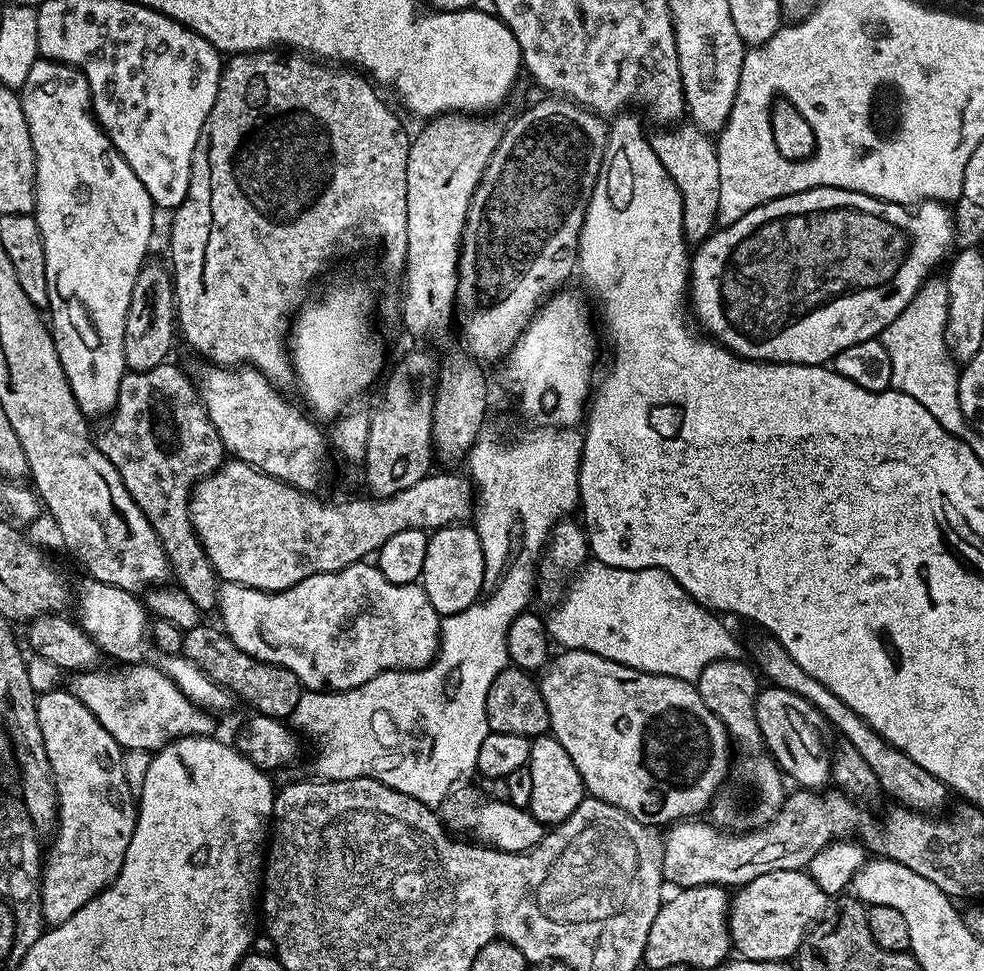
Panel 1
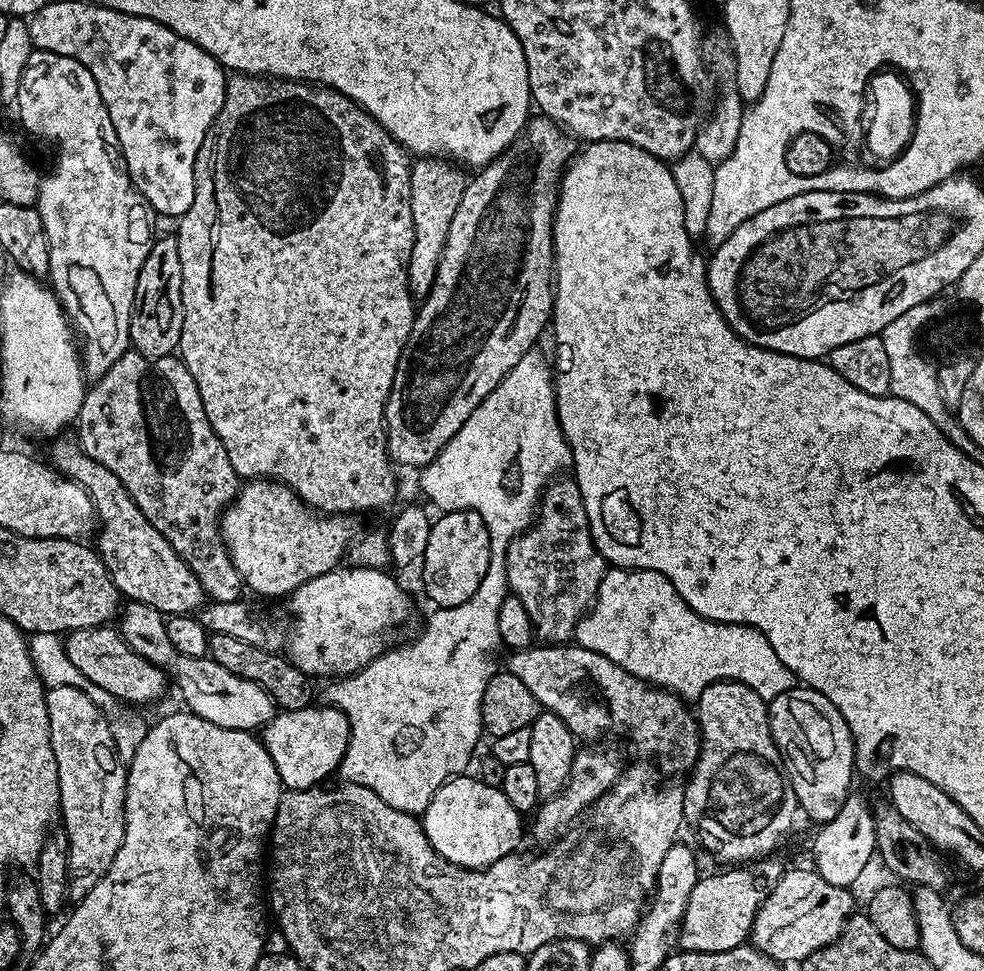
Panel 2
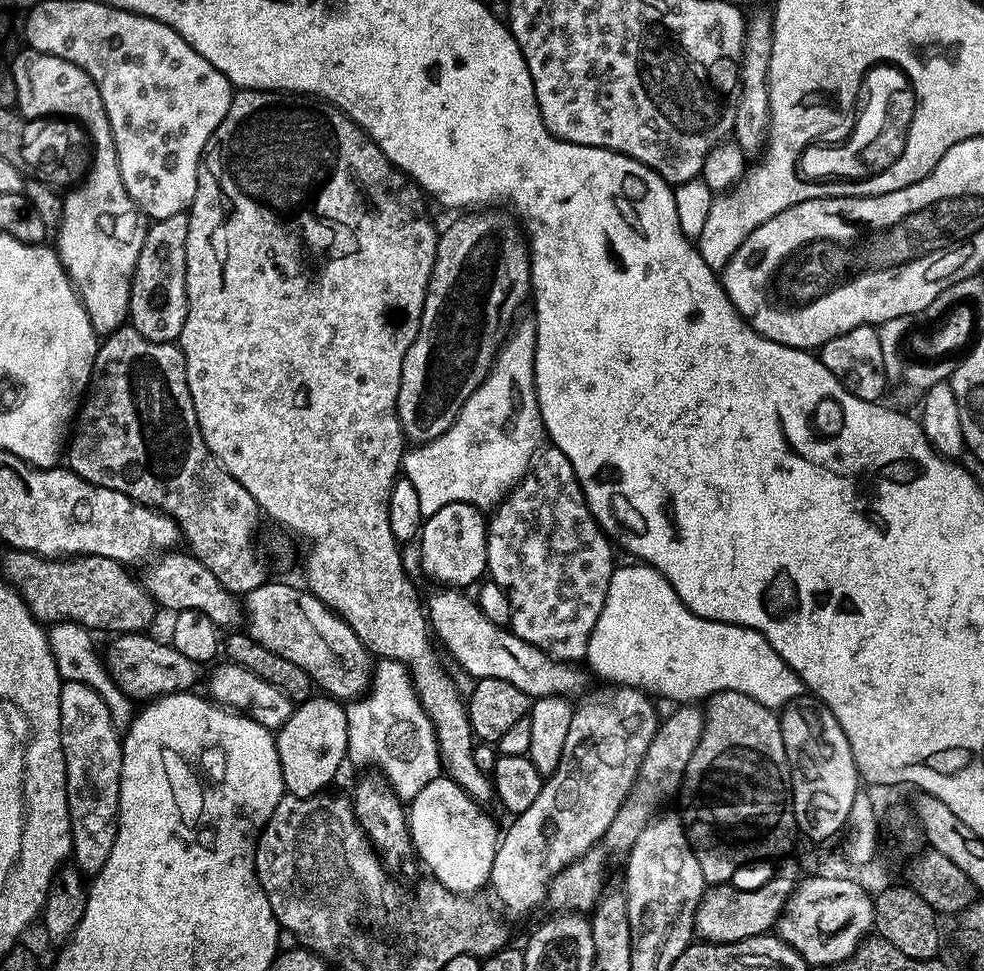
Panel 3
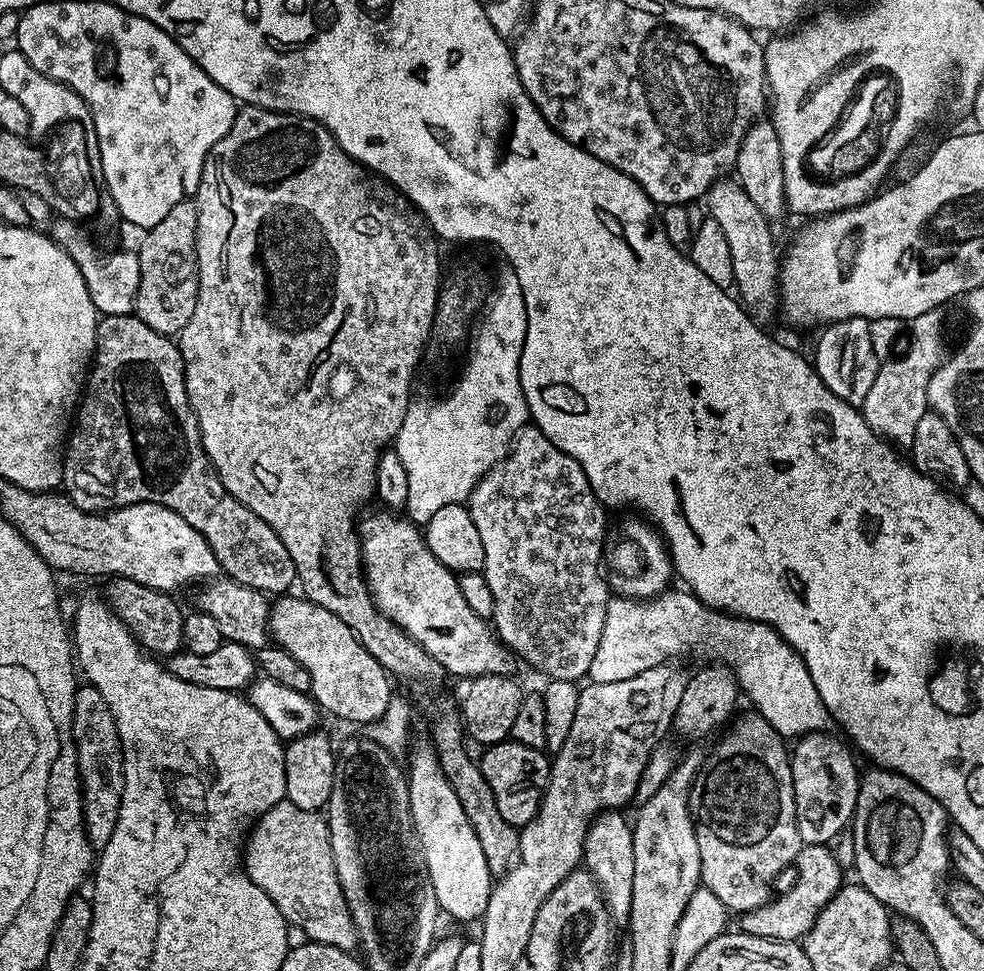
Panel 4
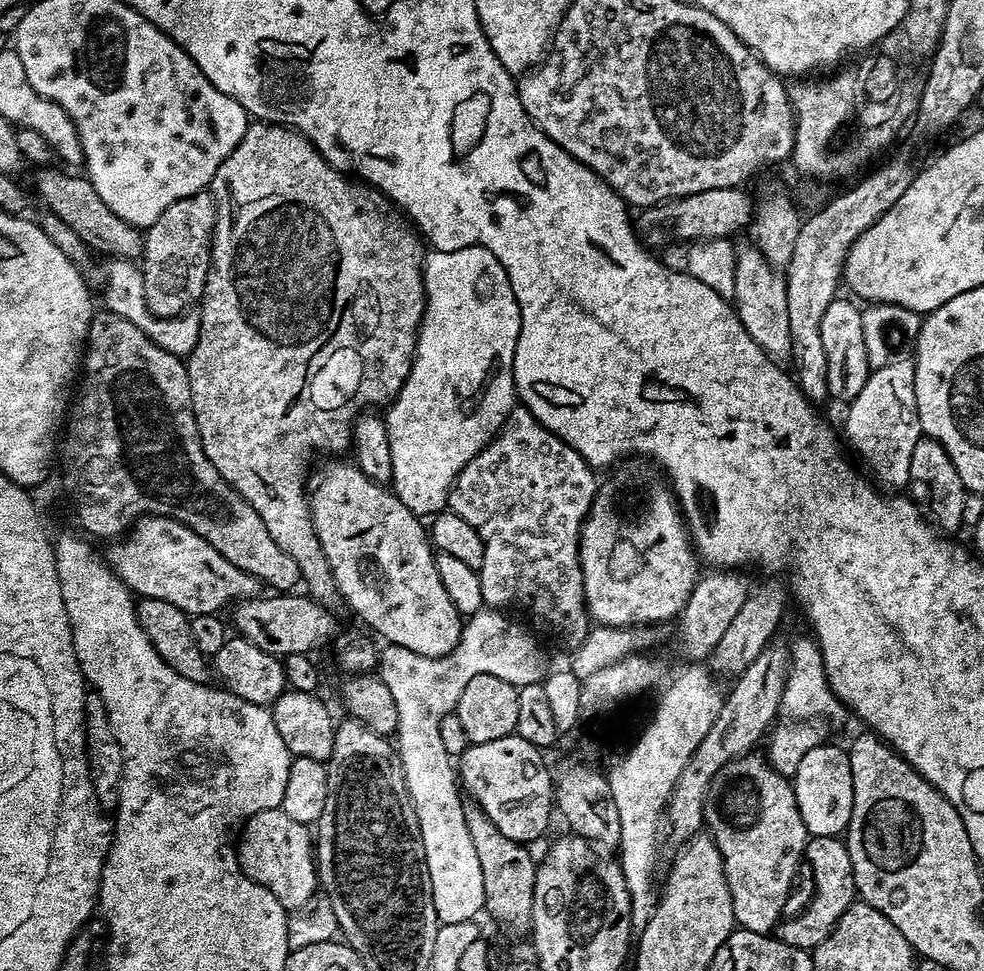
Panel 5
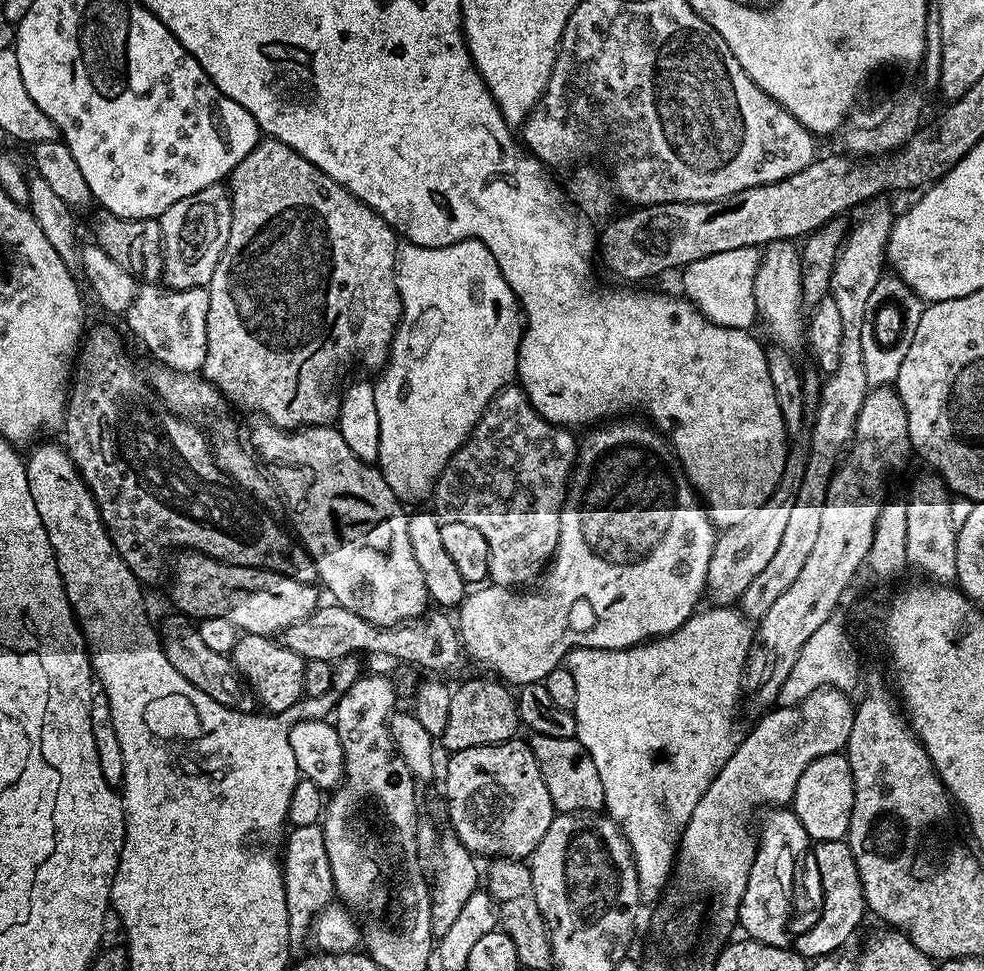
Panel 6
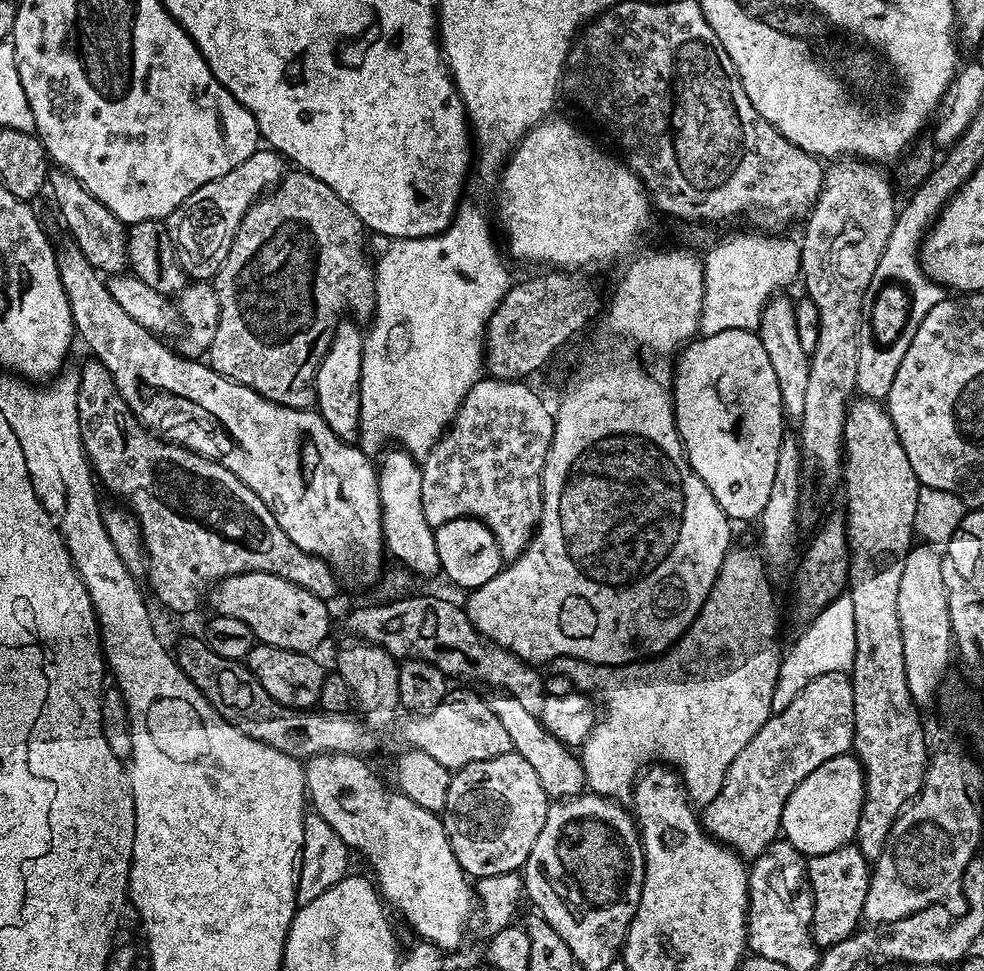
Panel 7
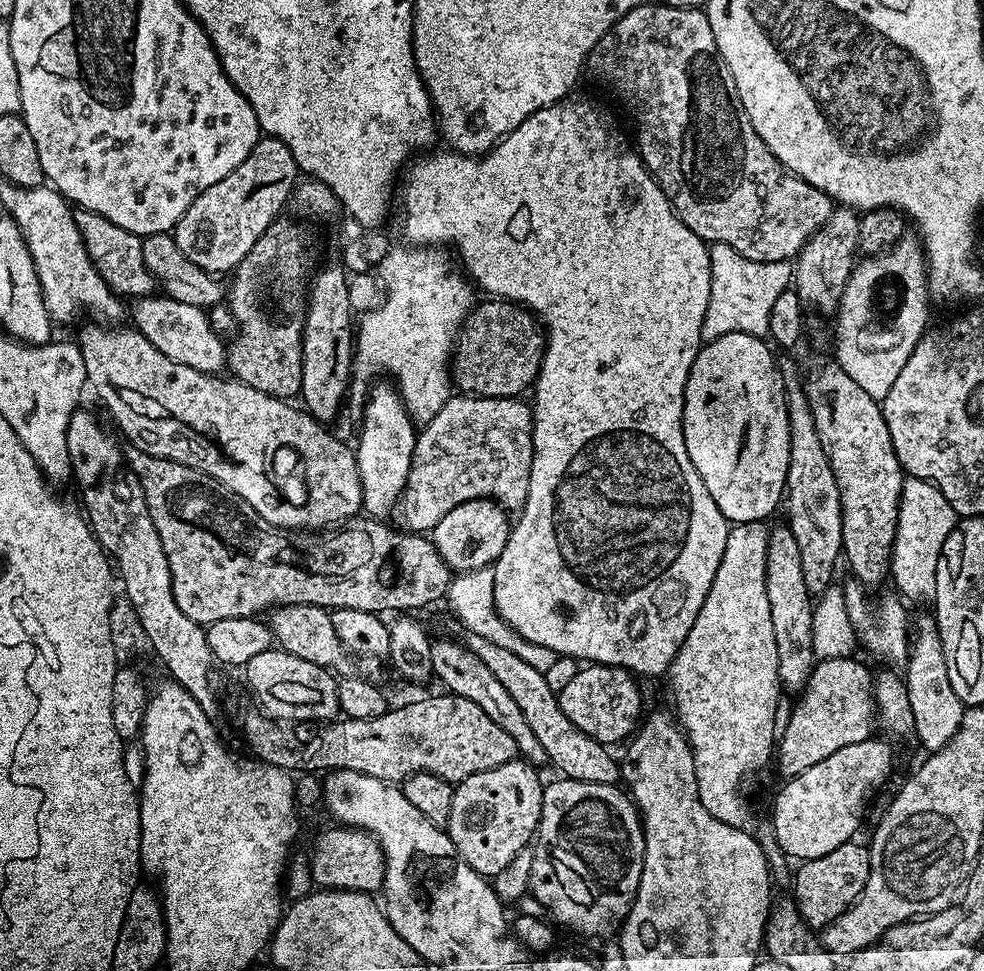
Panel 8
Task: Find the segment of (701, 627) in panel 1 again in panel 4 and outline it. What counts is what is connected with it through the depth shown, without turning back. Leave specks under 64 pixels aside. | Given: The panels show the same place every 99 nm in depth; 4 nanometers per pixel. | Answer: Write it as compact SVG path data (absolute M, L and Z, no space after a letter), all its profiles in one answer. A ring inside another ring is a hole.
M665 590L647 600L627 596L609 599L606 626L602 626L602 642L598 642L598 654L594 654L594 662L590 662L587 675L591 683L622 682L622 678L634 678L642 674L642 670L650 670L659 664L675 661L675 656L688 656L693 652L696 656L726 658L739 684L739 691L752 699L751 707L762 718L766 718L766 722L770 722L770 726L774 726L780 736L799 738L807 736L809 732L824 732L831 729L828 727L833 727L832 716L818 694L818 686L814 686L814 678L810 678L810 670L806 670L806 662L770 625L757 620L743 620L742 617L723 610L707 608L687 590L672 591Z

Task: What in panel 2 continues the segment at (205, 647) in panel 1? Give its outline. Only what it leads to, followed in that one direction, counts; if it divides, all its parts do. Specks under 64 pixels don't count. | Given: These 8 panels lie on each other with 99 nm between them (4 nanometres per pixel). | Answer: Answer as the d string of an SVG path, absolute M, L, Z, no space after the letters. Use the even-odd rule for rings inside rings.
M212 634L208 637L208 655L218 666L226 666L230 674L238 674L238 678L250 678L250 682L258 682L266 694L276 703L277 709L296 711L313 703L313 681L298 666L294 666L287 655L267 652L258 646L250 646L250 642L242 642L238 638L230 638L230 634Z

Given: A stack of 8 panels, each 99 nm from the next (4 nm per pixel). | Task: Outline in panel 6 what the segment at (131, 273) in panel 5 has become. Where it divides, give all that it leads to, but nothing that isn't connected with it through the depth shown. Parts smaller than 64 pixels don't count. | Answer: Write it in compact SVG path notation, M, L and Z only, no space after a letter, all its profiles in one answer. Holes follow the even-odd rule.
M144 282L136 289L134 302L122 313L122 320L140 339L140 344L153 356L157 365L173 372L199 373L206 362L206 314L210 314L207 288L174 290L156 282Z

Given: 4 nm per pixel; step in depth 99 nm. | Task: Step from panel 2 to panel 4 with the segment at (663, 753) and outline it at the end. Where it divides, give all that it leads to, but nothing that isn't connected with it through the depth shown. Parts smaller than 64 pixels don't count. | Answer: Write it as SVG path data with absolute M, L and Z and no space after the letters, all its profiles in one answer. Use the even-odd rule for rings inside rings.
M379 510L373 516L359 521L360 559L364 565L364 579L368 581L368 591L372 594L372 601L377 610L386 618L390 618L407 636L414 638L430 658L434 658L444 667L445 673L451 676L484 676L498 674L512 676L515 673L517 657L496 635L490 627L489 621L482 619L462 595L457 573L452 572L430 550L424 541L423 531L411 520L400 514L393 514L388 510Z

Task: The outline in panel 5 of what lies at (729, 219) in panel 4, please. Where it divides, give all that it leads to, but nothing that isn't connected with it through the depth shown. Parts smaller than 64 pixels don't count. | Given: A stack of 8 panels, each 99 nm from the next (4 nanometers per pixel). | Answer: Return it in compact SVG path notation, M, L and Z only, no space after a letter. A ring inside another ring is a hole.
M755 243L735 245L736 265L734 266L734 294L731 299L746 334L762 346L770 359L784 362L792 355L790 350L790 317L786 306L784 276L772 267Z

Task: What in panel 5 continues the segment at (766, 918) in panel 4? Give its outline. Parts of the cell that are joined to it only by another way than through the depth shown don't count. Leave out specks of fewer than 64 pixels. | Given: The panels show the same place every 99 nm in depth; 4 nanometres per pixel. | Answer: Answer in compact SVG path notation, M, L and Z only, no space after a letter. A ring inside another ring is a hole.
M834 836L811 837L806 849L806 864L812 867L812 884L816 887L812 892L812 901L793 920L785 919L777 924L774 932L778 939L790 946L811 950L826 942L842 914L846 914L846 910L857 899L858 893L854 866L850 866L848 846L843 839Z

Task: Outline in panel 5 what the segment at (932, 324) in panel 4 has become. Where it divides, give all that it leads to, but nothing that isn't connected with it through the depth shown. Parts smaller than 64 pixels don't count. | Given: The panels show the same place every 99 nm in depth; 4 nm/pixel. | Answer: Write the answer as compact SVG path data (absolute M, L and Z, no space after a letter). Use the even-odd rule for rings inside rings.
M897 358L886 366L869 371L866 386L862 386L858 398L847 405L848 417L844 420L844 432L853 450L876 475L875 483L888 490L908 488L910 458L914 455L914 446L918 446L922 439L918 398L914 398L916 366L911 359L904 359L908 358ZM895 372L897 380L892 377Z

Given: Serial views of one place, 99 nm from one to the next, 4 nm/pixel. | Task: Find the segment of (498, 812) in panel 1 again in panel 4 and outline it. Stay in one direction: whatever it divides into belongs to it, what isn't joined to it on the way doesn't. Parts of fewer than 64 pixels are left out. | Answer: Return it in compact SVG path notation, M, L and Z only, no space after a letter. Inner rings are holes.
M431 743L418 745L413 754L412 769L409 767L406 772L412 821L424 851L439 911L458 920L479 921L486 902L490 902L494 877L486 866L478 834L474 834L474 826L470 826L470 818L466 818L466 810L462 810L462 802L458 802L458 794L454 794L450 782L446 782Z

